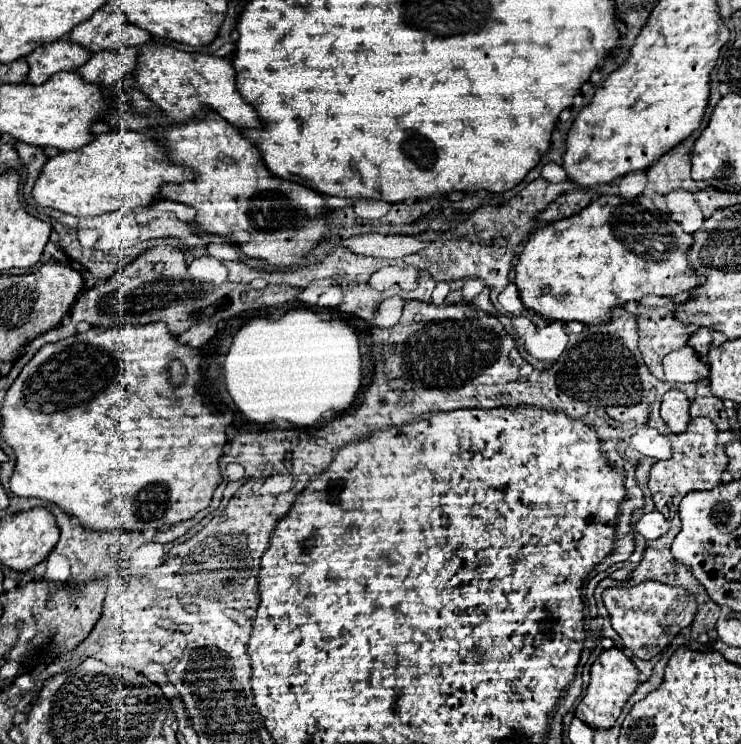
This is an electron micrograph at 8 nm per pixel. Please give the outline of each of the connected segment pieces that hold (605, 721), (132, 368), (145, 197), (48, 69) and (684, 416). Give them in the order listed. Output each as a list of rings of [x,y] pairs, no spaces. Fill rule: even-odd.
[[[617,646],[603,650],[591,666],[591,680],[585,696],[579,700],[575,708],[575,716],[581,718],[591,728],[609,728],[615,724],[627,698],[635,692],[637,686],[639,686],[639,670],[631,662],[631,658]]]
[[[153,322],[145,326],[117,326],[107,330],[89,330],[85,334],[75,334],[65,340],[45,344],[21,370],[21,374],[15,378],[15,382],[9,386],[5,400],[1,404],[1,436],[3,440],[13,448],[17,464],[15,472],[11,476],[11,492],[15,496],[25,498],[41,498],[45,502],[57,504],[61,510],[69,512],[69,516],[77,518],[83,528],[103,532],[103,530],[163,530],[165,526],[173,526],[179,522],[185,522],[193,518],[197,512],[209,506],[215,486],[221,482],[219,474],[219,458],[221,448],[227,442],[225,428],[233,420],[231,410],[219,410],[211,408],[199,386],[201,386],[201,354],[195,348],[189,348],[185,344],[179,344],[167,330],[163,322]]]
[[[117,130],[93,136],[93,140],[79,150],[51,156],[41,168],[31,196],[39,206],[49,206],[65,214],[99,216],[121,206],[129,206],[131,210],[147,206],[159,198],[159,186],[163,182],[185,180],[193,180],[193,172],[175,166],[151,136],[133,130]]]
[[[57,40],[51,44],[39,46],[33,50],[33,54],[27,56],[27,64],[29,64],[27,82],[43,84],[57,72],[77,70],[89,60],[89,56],[91,56],[89,50],[69,40]]]
[[[669,390],[663,394],[661,418],[671,432],[683,432],[689,424],[689,400],[679,390]]]

